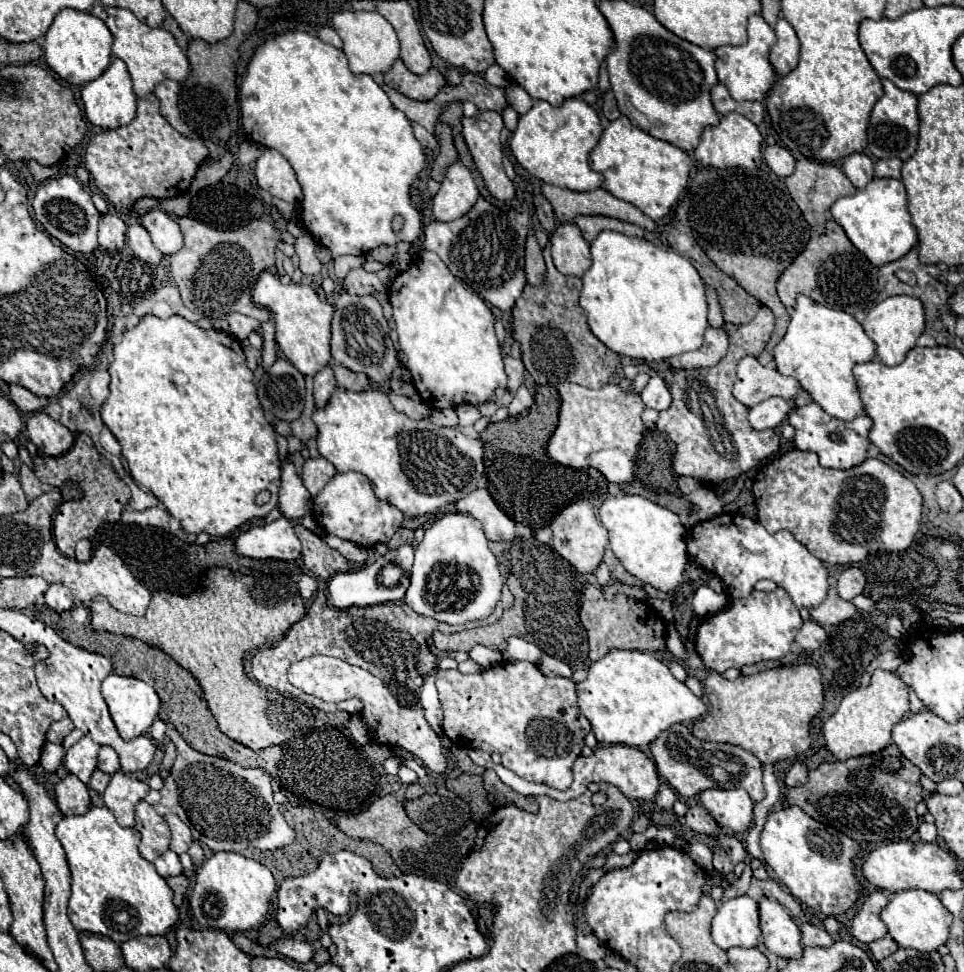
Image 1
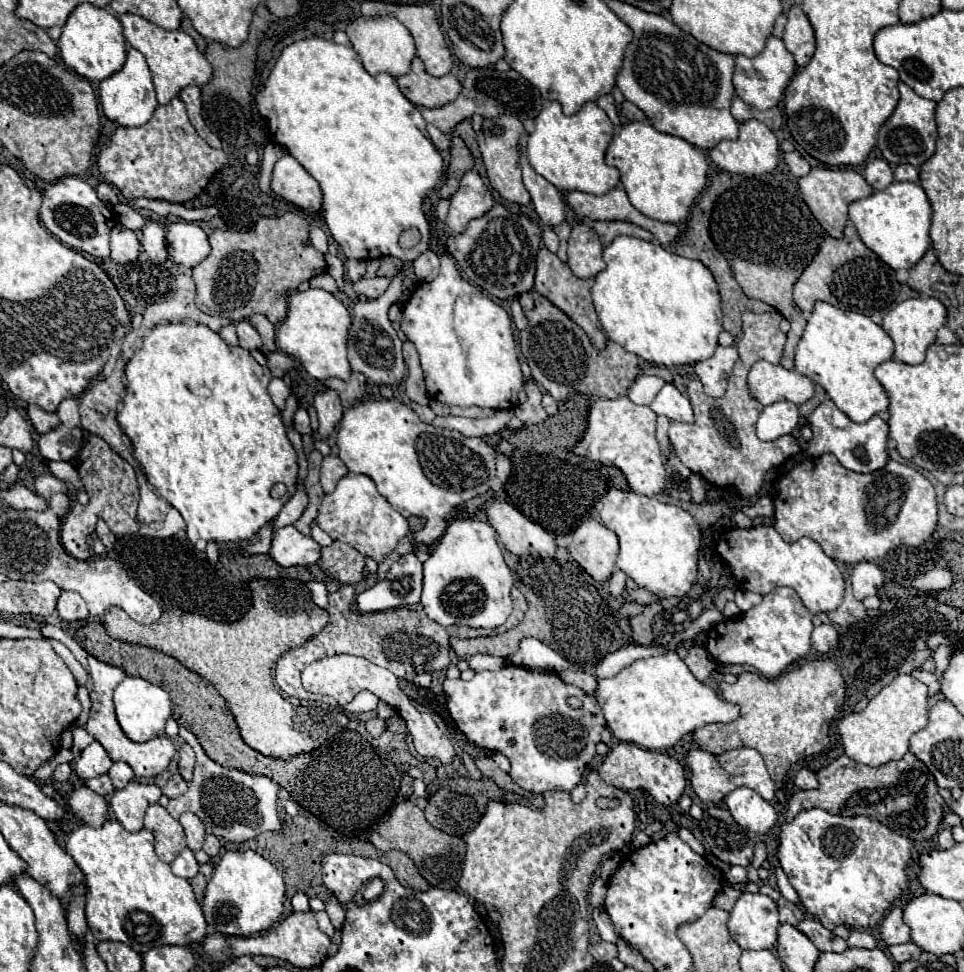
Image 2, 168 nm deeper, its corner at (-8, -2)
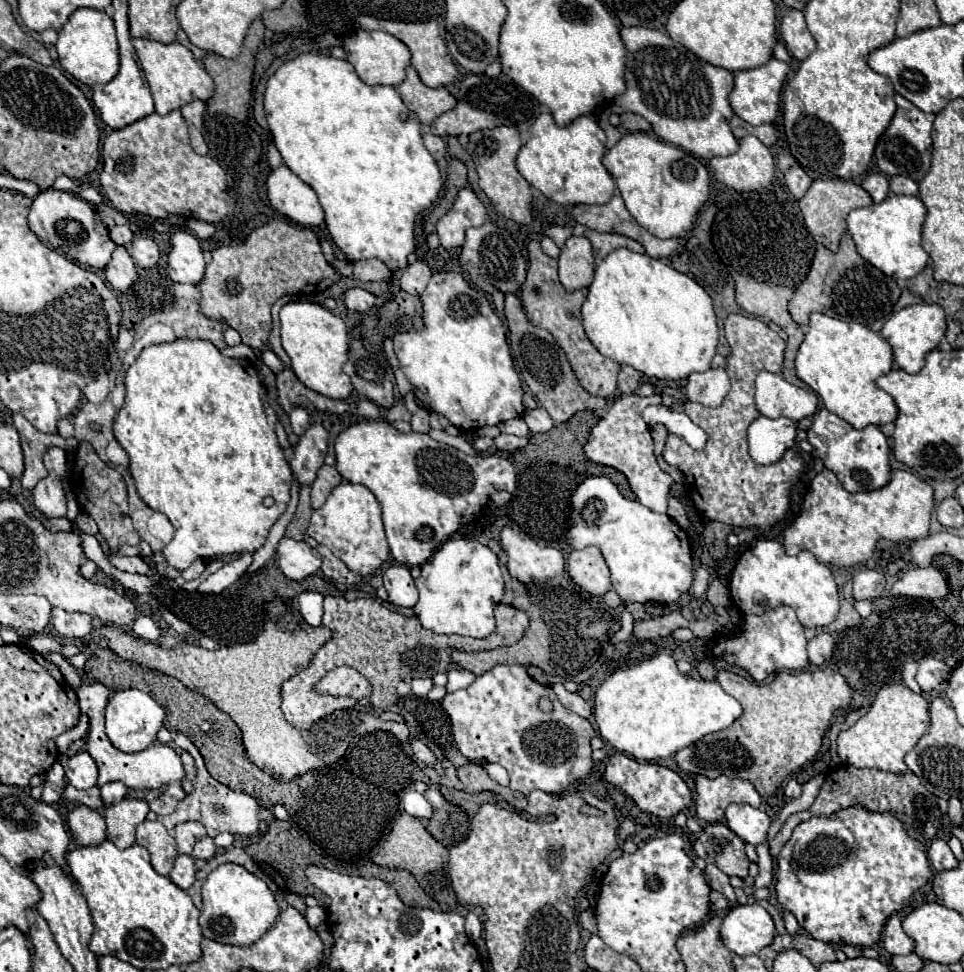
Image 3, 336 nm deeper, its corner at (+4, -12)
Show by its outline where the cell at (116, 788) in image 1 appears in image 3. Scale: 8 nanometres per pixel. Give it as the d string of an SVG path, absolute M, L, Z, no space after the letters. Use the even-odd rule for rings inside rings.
M123 799L121 803L107 807L107 839L119 849L127 849L135 841L135 827L145 819L147 813L149 805L143 799Z

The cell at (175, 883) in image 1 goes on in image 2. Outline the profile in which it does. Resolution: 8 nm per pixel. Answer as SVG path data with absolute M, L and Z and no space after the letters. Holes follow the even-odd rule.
M201 871L197 877L193 877L189 883L193 885L193 891L195 891L195 897L197 897L197 901L201 903L203 901L203 893L205 893L205 887L207 887L207 873L205 871Z

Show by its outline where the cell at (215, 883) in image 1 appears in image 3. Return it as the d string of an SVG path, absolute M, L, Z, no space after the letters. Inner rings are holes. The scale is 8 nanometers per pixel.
M223 863L215 871L211 871L207 881L203 883L201 897L203 907L199 923L203 937L213 939L217 943L251 945L273 927L279 915L279 907L267 883L237 863Z

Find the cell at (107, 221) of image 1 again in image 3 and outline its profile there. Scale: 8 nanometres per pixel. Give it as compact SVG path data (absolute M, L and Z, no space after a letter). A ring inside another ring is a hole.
M117 245L113 255L111 255L111 261L107 263L107 267L103 269L105 271L105 277L107 277L107 283L117 289L117 291L127 291L129 285L137 279L137 273L135 273L135 263L133 259L129 257L127 249L123 245Z

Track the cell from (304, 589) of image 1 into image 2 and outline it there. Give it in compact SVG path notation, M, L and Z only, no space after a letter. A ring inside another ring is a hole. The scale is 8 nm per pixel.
M315 581L315 583L311 585L311 595L313 595L313 601L315 601L321 609L327 609L329 601L327 601L327 589L325 589L325 583Z

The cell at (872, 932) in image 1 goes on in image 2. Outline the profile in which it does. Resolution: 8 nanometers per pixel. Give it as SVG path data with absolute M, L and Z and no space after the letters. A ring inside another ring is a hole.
M893 907L883 923L881 923L881 937L887 945L899 945L899 943L909 943L911 941L911 929L903 923L903 909Z

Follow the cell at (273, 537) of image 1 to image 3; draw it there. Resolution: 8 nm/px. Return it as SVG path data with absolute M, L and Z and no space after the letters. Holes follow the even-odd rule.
M283 537L277 547L277 565L287 579L305 579L313 575L321 567L321 557L315 549L311 549L305 541L293 541Z

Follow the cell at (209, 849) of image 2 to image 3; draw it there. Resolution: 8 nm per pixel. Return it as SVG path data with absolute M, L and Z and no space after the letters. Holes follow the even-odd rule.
M205 837L205 839L201 839L201 841L197 841L195 843L195 847L193 847L193 859L211 859L213 855L217 853L217 847L215 847L215 843L213 843L213 839L211 837Z

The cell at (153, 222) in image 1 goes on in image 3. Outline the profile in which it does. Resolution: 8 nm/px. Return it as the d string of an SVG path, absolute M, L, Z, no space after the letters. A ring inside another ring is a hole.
M187 231L171 235L171 251L167 255L167 275L177 283L197 285L205 271L205 257L199 239Z

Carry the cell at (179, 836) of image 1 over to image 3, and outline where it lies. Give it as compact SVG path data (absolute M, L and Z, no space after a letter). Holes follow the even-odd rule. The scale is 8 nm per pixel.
M197 821L179 823L173 829L173 837L177 841L177 849L179 849L179 853L185 853L185 855L191 855L193 845L197 841L201 841L205 835L207 835L205 833L205 827L201 823L197 823Z

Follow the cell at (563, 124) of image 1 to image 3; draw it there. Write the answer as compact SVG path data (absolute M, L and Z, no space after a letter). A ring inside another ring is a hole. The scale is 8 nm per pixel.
M541 113L529 129L529 141L517 155L517 171L547 199L561 205L607 203L615 191L615 181L603 167L605 133L595 119L581 115L567 127L557 127L551 113Z

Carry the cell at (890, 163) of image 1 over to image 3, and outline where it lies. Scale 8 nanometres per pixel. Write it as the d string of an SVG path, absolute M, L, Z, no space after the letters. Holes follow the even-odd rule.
M889 177L889 185L891 185L891 193L903 193L903 195L917 195L917 183L909 177Z

